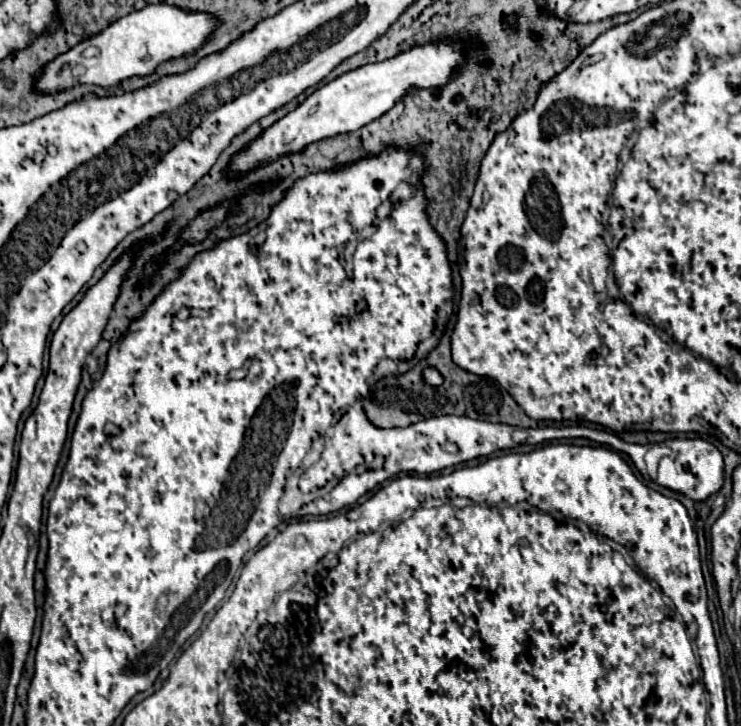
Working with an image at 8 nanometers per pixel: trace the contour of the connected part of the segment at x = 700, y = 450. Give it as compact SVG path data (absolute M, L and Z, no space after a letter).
M700 437L678 439L678 457L674 451L674 455L668 455L662 459L662 464L658 466L658 476L655 481L658 485L672 489L676 493L682 493L694 501L704 501L710 495L718 493L722 483L724 483L722 453L712 443L708 443Z

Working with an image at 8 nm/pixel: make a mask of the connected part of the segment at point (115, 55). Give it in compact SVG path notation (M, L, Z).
M150 3L110 23L102 29L102 33L80 41L74 49L60 53L54 61L48 61L42 67L42 73L38 73L34 89L38 89L38 93L60 93L62 89L72 89L84 83L104 89L120 87L120 83L130 77L146 77L156 73L156 69L166 61L194 55L212 39L218 25L220 19L214 13L186 11L168 3Z

